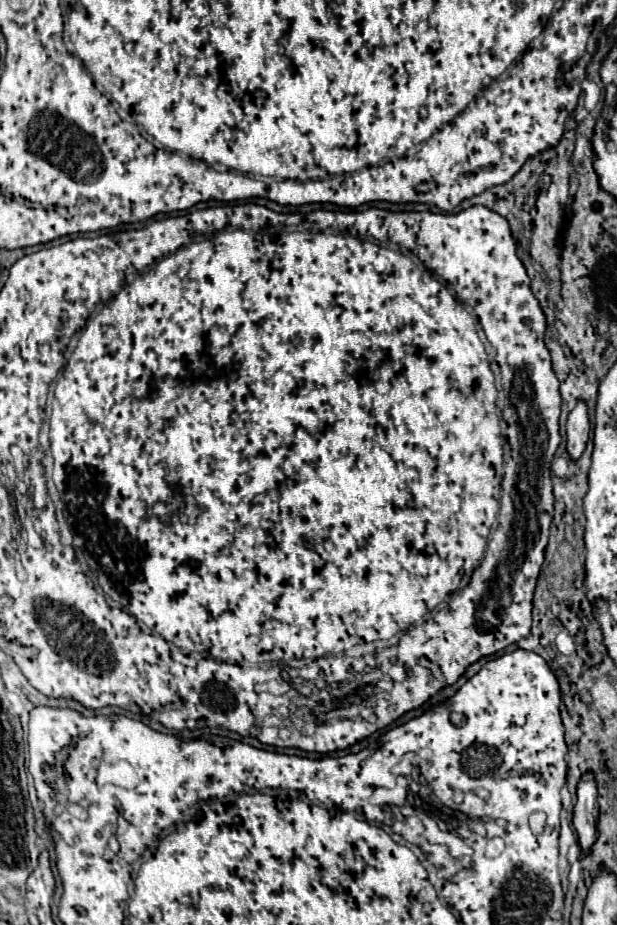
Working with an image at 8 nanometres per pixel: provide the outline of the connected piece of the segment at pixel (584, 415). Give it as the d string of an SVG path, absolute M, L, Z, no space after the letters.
M578 401L576 407L568 415L566 423L566 451L572 461L578 461L584 453L586 441L590 435L590 421L588 421L588 409L584 401Z

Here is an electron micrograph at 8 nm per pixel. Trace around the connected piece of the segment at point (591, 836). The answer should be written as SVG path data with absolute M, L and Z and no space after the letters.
M586 773L578 785L578 801L574 805L574 829L578 835L578 845L584 853L590 853L596 841L596 821L598 821L598 801L594 775Z

